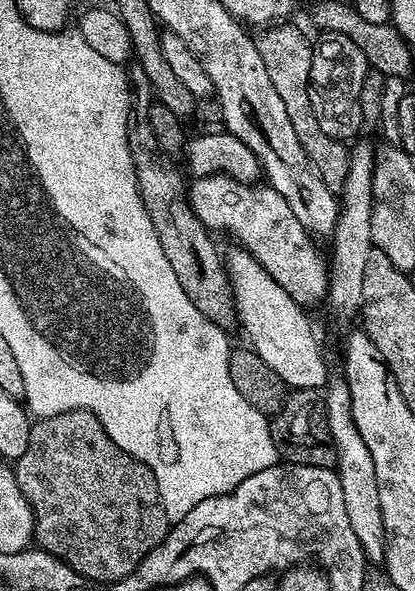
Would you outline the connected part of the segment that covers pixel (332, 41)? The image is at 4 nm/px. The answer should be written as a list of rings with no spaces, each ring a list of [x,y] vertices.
[[[323,32],[318,37],[319,43],[314,43],[311,52],[307,85],[313,116],[317,116],[317,124],[321,124],[321,129],[328,136],[340,140],[354,139],[354,134],[364,129],[361,100],[358,97],[361,95],[362,81],[369,71],[367,58],[361,52],[361,48],[357,48],[357,44],[349,40],[349,36]]]

